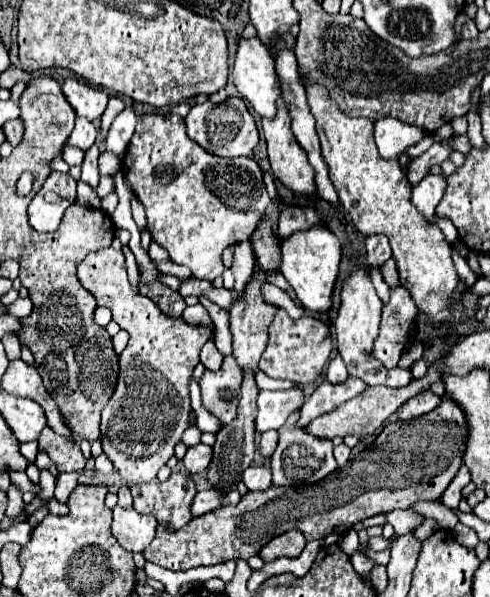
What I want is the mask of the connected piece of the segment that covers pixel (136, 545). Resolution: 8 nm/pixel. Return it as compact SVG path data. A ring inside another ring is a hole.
M120 506L114 508L114 522L112 534L118 538L122 548L130 552L144 552L144 548L156 536L156 518L136 512L134 508L124 510Z

